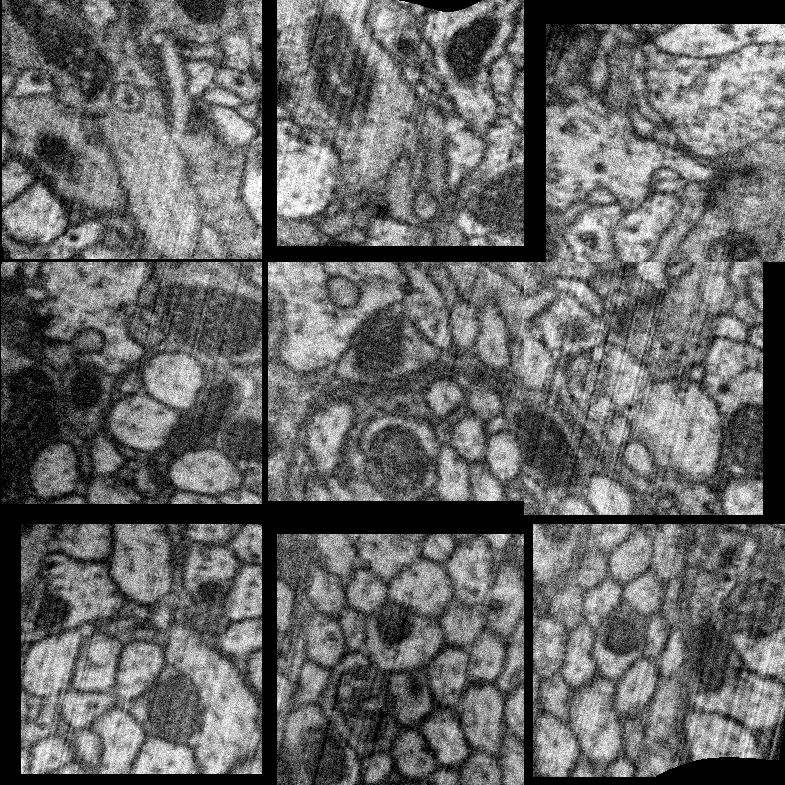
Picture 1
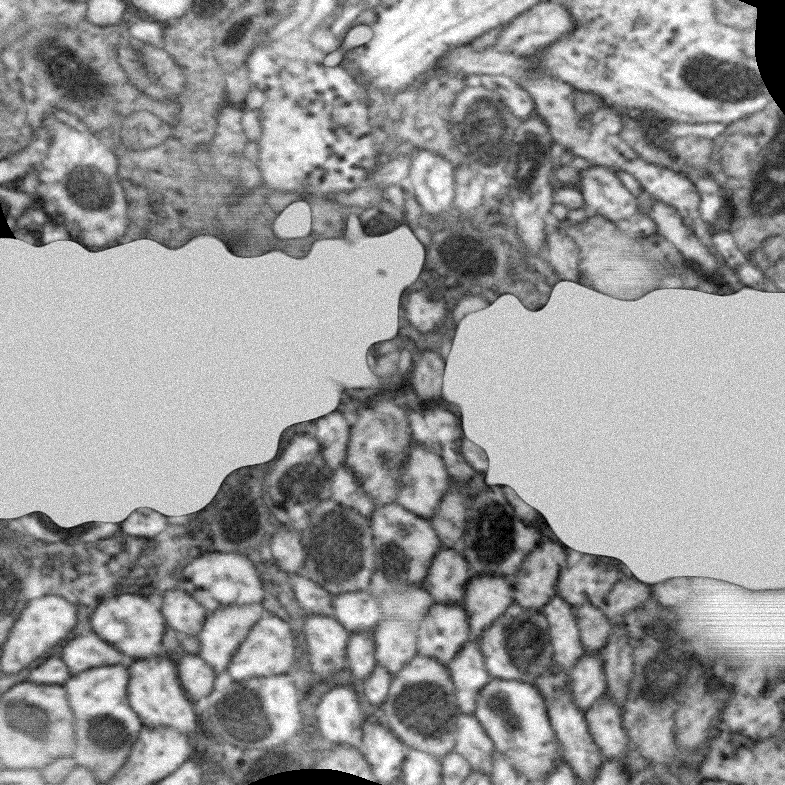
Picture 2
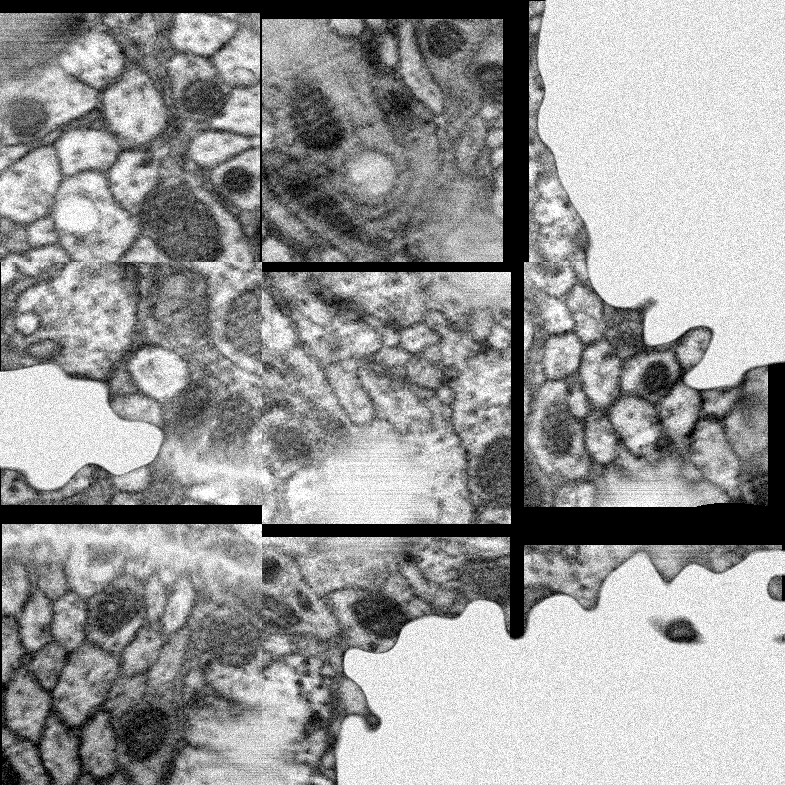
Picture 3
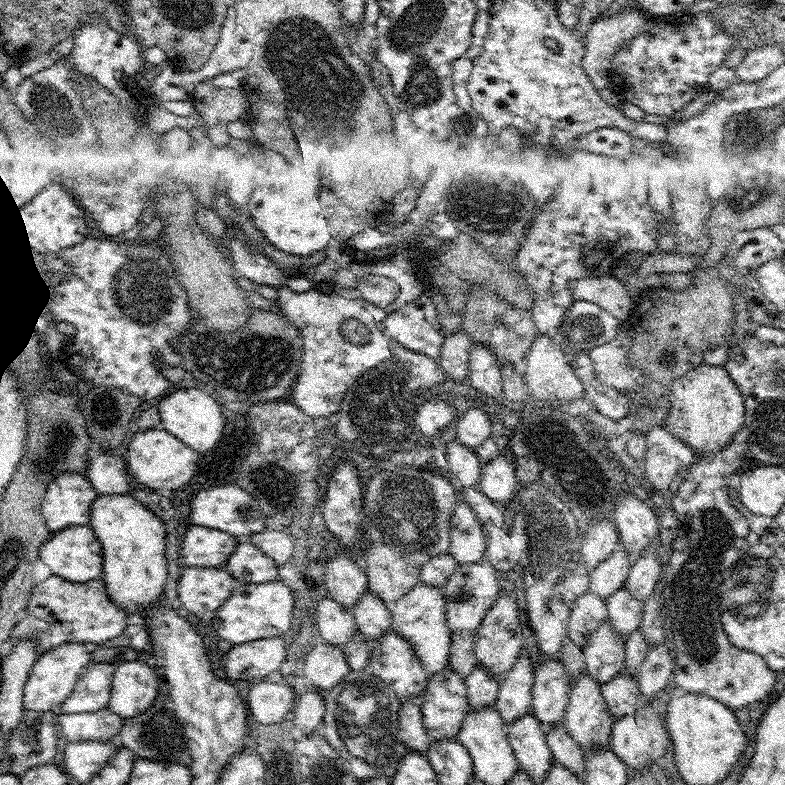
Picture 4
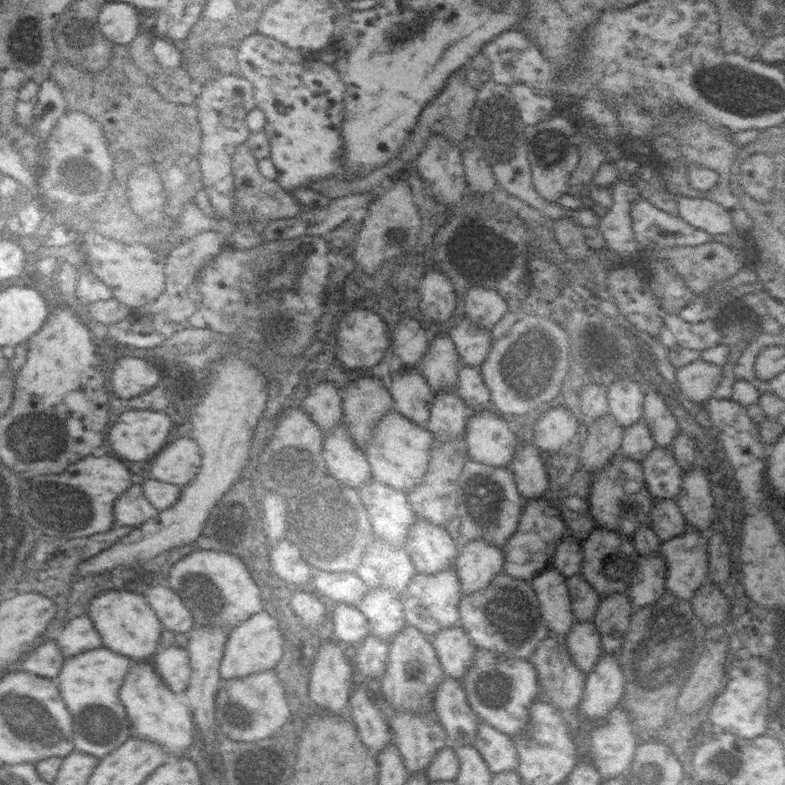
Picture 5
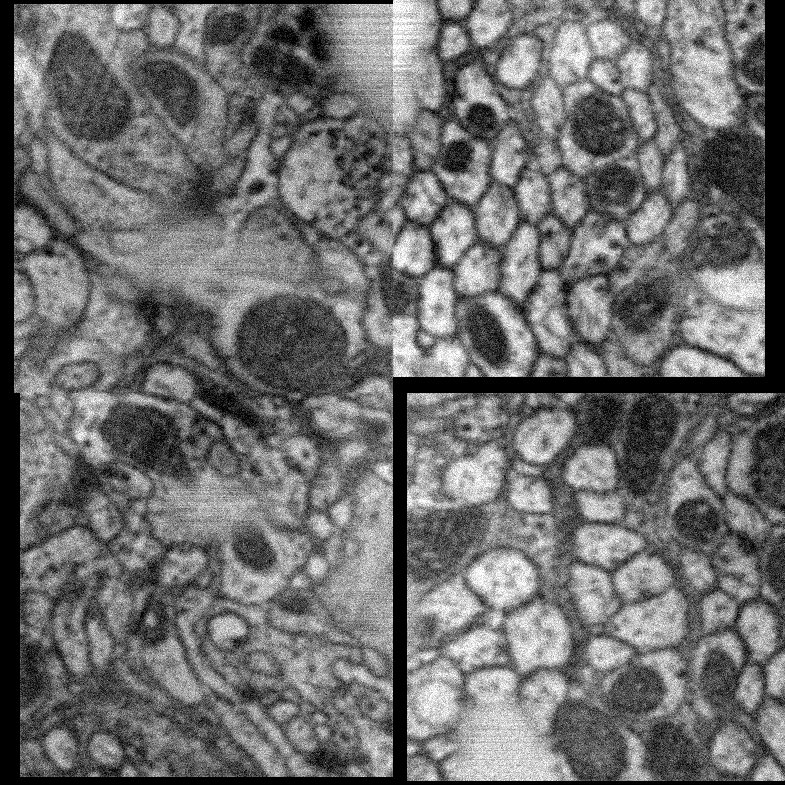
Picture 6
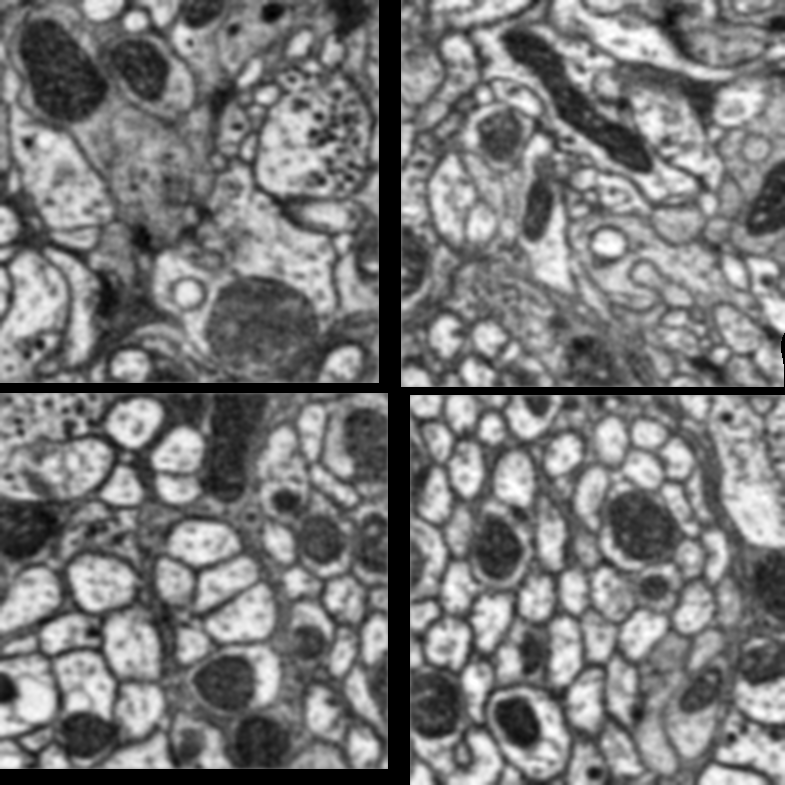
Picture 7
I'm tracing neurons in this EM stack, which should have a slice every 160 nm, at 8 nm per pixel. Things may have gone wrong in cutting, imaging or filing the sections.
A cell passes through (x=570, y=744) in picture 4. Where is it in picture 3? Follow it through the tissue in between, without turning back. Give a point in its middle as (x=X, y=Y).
(x=47, y=665)

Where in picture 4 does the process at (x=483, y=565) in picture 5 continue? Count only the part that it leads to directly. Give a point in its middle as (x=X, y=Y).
(x=485, y=735)

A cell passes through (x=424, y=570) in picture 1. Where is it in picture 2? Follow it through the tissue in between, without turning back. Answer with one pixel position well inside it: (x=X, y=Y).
(x=425, y=480)

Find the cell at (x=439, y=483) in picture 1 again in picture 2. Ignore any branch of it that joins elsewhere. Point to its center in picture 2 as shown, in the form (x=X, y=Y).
(x=431, y=378)

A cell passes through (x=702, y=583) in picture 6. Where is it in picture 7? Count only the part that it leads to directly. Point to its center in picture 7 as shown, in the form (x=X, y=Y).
(x=279, y=540)

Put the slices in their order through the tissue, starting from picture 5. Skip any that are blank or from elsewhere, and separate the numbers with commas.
5, 2, 7, 6, 3, 1, 4

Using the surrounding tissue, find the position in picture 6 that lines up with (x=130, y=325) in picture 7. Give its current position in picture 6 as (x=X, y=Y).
(x=157, y=339)

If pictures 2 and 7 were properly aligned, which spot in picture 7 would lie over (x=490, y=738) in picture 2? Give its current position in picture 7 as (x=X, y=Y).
(x=496, y=730)

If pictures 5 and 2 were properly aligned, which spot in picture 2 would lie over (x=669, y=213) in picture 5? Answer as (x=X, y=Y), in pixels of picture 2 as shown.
(x=658, y=203)

